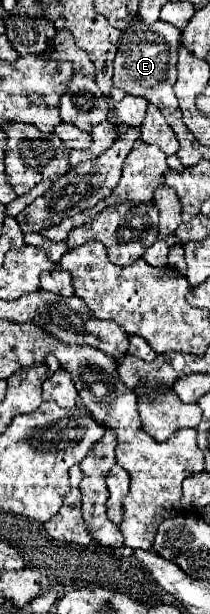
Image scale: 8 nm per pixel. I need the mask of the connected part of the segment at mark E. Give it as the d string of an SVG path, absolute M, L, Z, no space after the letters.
M134 19L130 27L124 31L124 39L120 41L120 49L114 59L114 87L120 87L126 93L150 99L162 111L168 125L172 125L172 129L176 131L176 135L186 139L188 129L182 123L178 99L172 91L172 85L176 81L178 41L180 41L180 31L174 25L166 21L156 21L154 25L146 25L140 19Z

